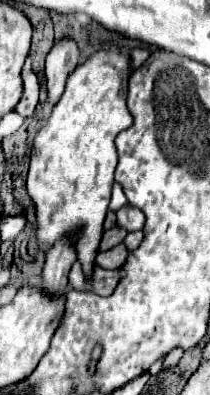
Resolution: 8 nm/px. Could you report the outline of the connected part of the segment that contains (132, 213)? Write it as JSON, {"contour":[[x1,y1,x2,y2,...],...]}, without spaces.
{"contour":[[126,205,116,212,117,225,128,232,142,230,145,224,145,215,140,209]]}

